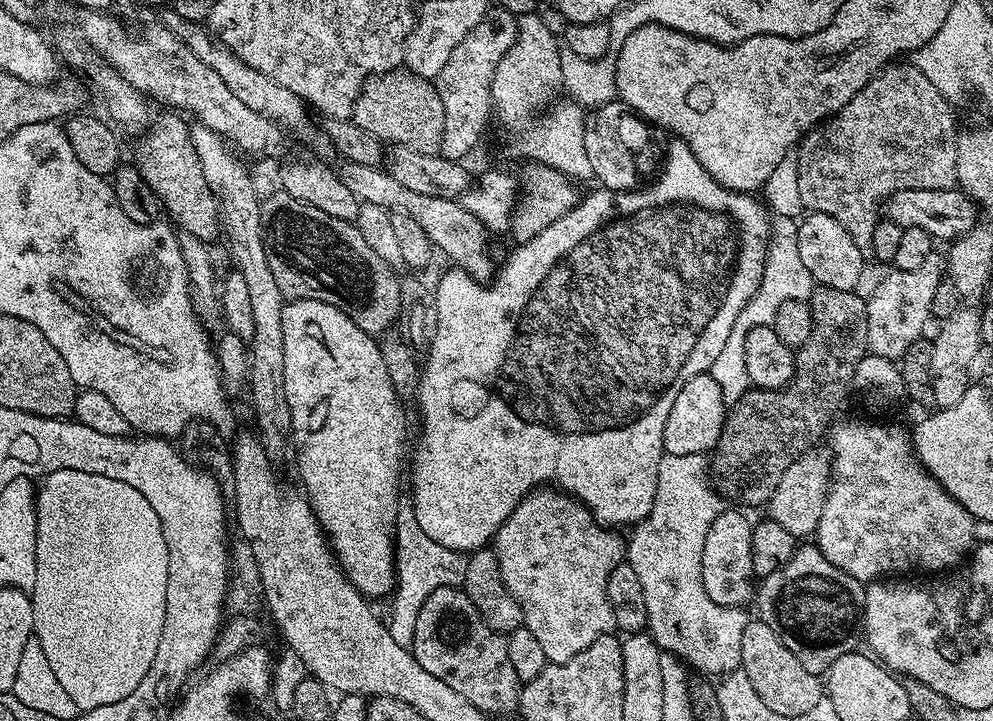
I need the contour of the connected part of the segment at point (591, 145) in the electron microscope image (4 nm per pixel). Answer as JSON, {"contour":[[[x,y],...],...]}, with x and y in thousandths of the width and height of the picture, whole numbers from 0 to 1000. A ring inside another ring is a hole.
{"contour":[[[615,141],[601,148],[589,162],[588,172],[589,209],[599,251],[605,259],[619,266],[635,266],[662,240],[667,211],[661,207],[658,179],[639,155],[630,153],[627,143]]]}

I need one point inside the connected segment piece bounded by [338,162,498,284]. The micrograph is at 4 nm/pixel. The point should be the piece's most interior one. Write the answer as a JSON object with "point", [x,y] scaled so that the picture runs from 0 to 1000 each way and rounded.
{"point":[466,329]}

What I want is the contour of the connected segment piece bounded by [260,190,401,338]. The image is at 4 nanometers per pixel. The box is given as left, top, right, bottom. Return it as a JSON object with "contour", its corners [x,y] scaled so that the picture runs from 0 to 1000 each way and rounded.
{"contour":[[[278,264],[275,272],[267,270],[262,279],[262,294],[268,359],[287,417],[328,419],[348,434],[356,452],[376,469],[382,467],[382,460],[389,459],[395,448],[403,444],[404,384],[399,383],[400,373],[396,368],[373,347],[369,330],[365,330],[355,307],[332,302],[324,297],[324,291],[316,291],[316,286],[308,286],[308,280],[300,280],[300,275],[292,275],[292,269],[285,264]]]}

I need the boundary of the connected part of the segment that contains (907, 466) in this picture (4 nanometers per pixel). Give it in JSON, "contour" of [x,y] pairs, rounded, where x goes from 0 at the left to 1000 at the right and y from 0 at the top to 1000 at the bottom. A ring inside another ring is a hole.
{"contour":[[[850,583],[847,588],[842,585],[837,589],[836,609],[837,607],[836,631],[840,645],[840,664],[834,673],[834,695],[828,702],[828,718],[824,718],[824,730],[820,739],[820,753],[822,759],[828,763],[828,768],[832,768],[832,774],[836,774],[836,779],[840,779],[840,785],[844,785],[844,791],[856,796],[861,804],[877,807],[887,802],[897,800],[899,796],[947,793],[950,788],[959,786],[959,789],[962,789],[964,784],[976,770],[977,761],[981,755],[980,718],[973,706],[933,653],[931,645],[922,637],[922,630],[918,620],[918,606],[913,592],[910,595],[905,594],[902,588],[885,588],[882,583]]]}

